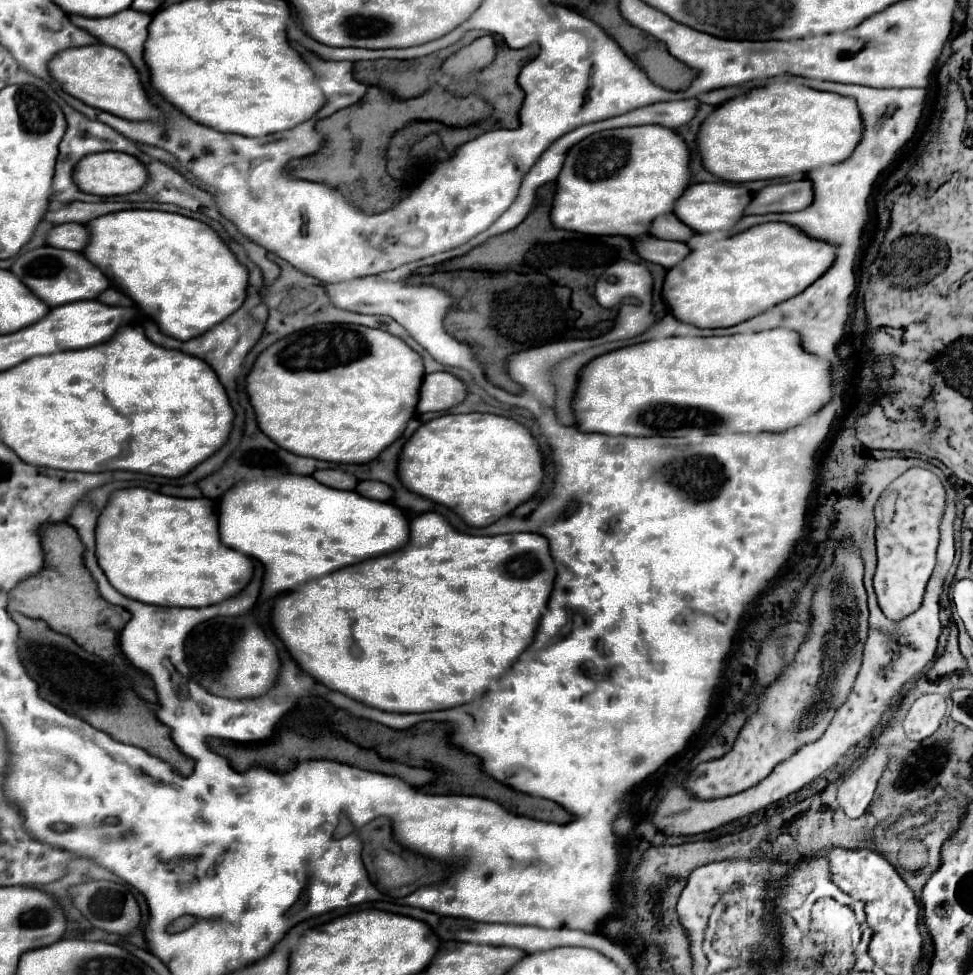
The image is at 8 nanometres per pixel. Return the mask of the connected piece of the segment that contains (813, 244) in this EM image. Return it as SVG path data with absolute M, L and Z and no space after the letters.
M759 224L733 238L695 248L687 262L667 272L663 294L677 320L697 328L729 328L801 294L833 266L835 256L835 244L811 238L791 224Z

